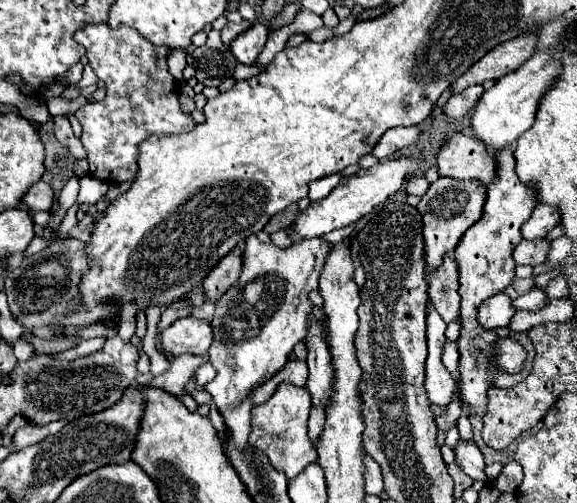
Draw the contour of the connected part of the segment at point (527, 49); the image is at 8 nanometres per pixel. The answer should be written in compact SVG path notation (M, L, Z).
M526 32L512 38L510 42L504 42L502 46L496 46L452 84L454 92L462 92L472 84L484 84L486 80L498 80L514 72L526 58L530 58L536 48L536 42L538 34Z

